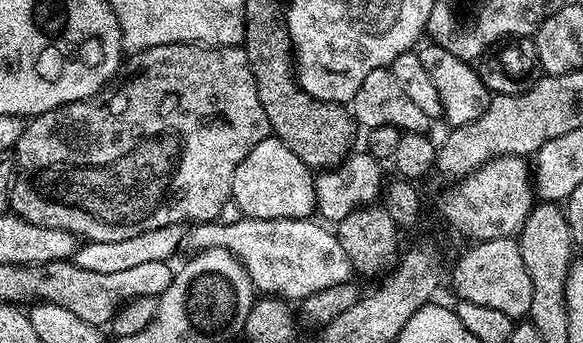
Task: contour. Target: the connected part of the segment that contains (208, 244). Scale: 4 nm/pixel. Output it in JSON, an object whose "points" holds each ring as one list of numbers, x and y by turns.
{"points":[[241,218,233,224,200,222,187,229,186,244,196,252,204,252,207,248,221,248,231,252,242,262,257,289,268,289,281,298,299,302,305,296,321,292,330,286,349,283,351,276,348,275,353,275,354,272,350,258,346,258,346,250,342,250,335,231,328,229,327,232,323,227,327,228,312,218,306,220]]}

